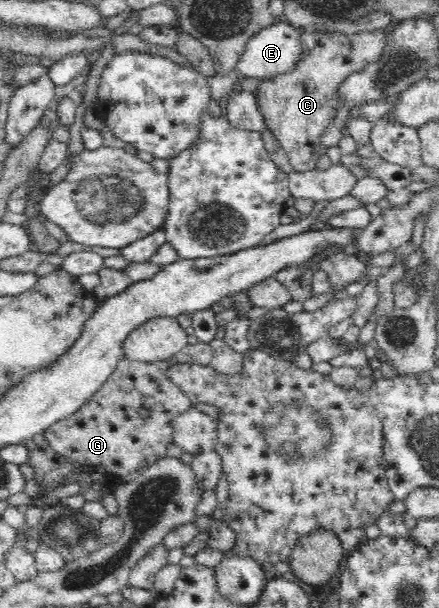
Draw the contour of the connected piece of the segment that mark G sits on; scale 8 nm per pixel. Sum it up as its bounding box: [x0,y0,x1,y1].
[42,342,213,484]

